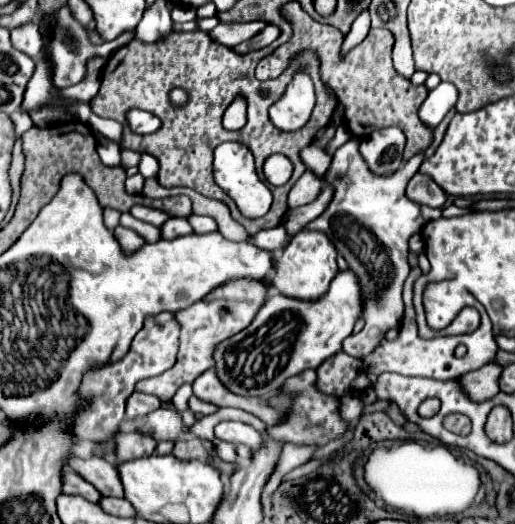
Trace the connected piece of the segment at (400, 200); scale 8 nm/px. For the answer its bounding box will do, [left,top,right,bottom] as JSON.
[304,139,426,359]

